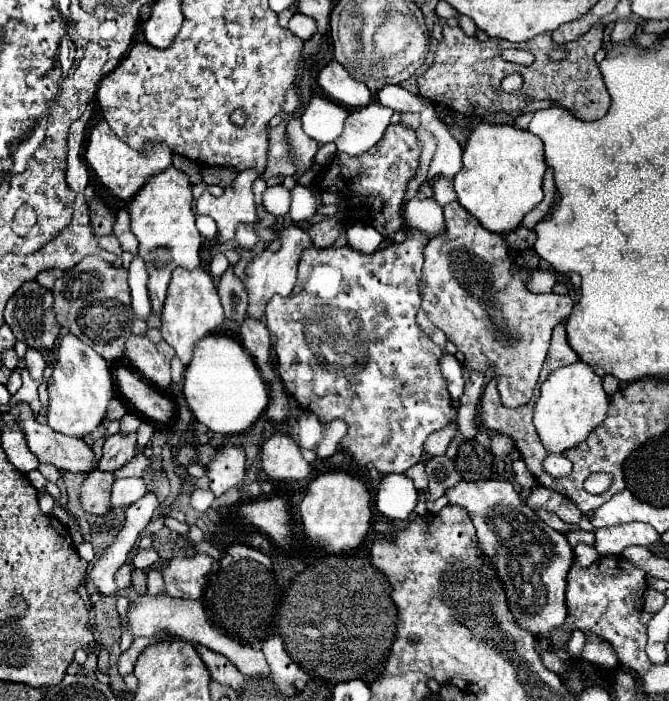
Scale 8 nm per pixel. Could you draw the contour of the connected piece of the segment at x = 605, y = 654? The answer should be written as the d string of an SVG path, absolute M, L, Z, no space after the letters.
M586 635L586 645L578 659L598 665L602 669L616 667L616 655L612 653L612 647L606 641L600 641L600 637L592 637L592 635Z

